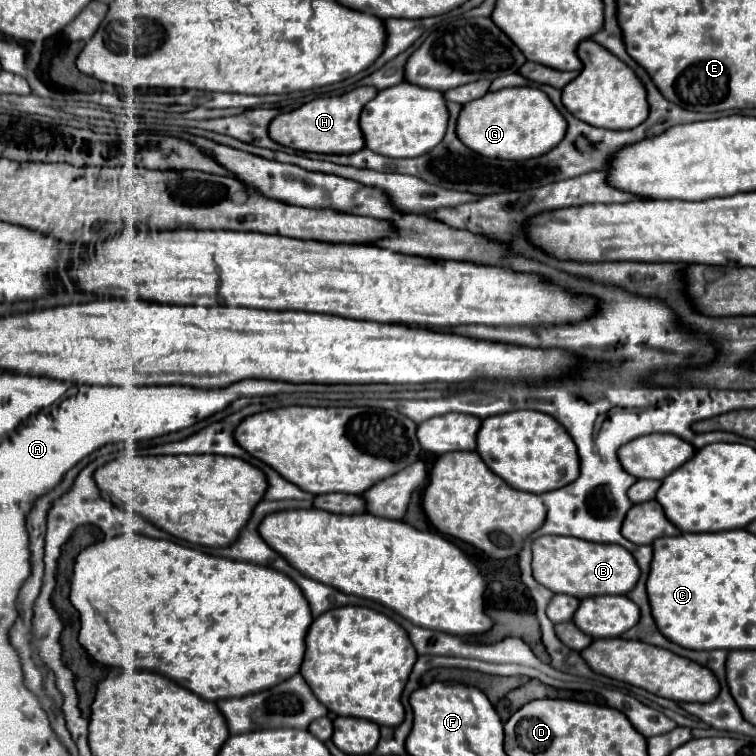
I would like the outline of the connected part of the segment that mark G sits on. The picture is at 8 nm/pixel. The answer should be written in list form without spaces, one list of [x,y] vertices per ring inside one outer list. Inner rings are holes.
[[[504,88],[488,92],[462,106],[456,120],[456,136],[476,154],[498,160],[530,160],[550,152],[566,132],[566,120],[538,88]]]

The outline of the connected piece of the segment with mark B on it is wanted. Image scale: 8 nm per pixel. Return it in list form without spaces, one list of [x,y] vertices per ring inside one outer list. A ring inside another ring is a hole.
[[[542,536],[532,542],[532,570],[534,580],[553,593],[576,596],[625,595],[636,586],[640,568],[634,556],[616,544],[596,544],[566,536]]]

